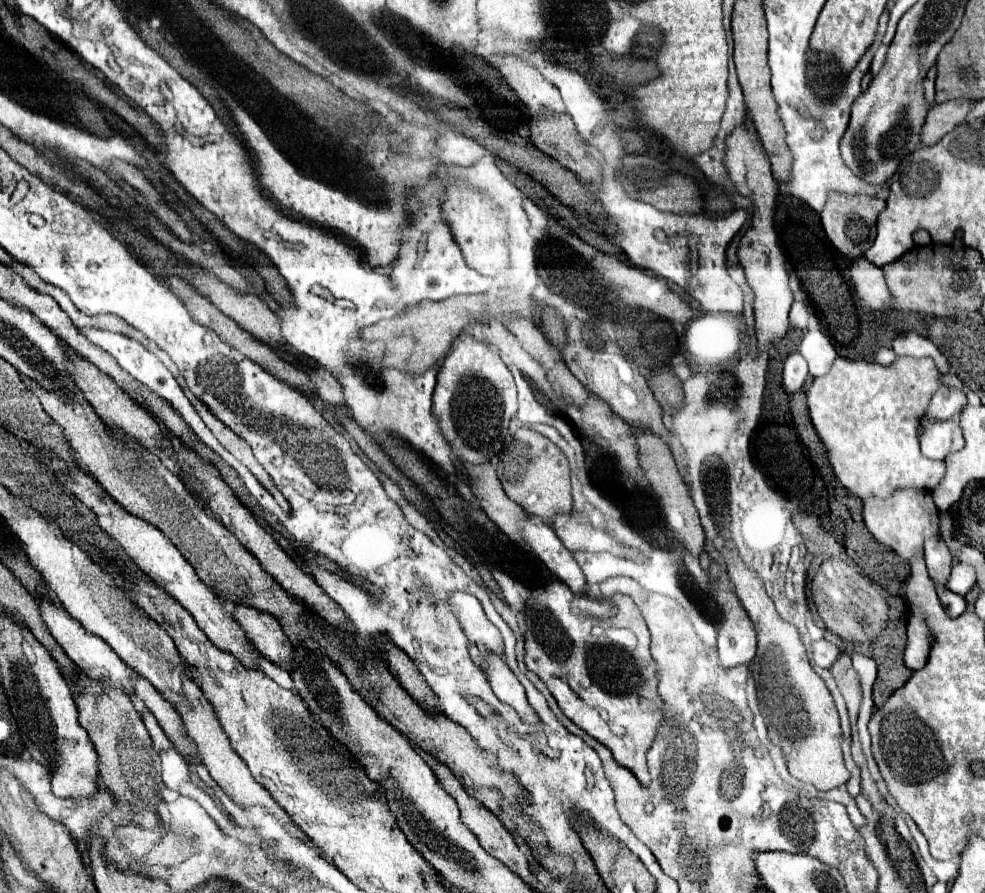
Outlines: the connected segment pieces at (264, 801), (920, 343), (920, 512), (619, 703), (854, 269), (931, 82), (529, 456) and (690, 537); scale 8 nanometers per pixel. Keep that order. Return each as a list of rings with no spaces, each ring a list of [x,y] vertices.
[[[187,680],[187,700],[191,700],[191,712],[183,712],[181,718],[185,722],[185,728],[187,728],[187,734],[193,738],[193,742],[197,744],[197,750],[199,750],[199,756],[203,760],[203,764],[207,766],[211,778],[225,790],[225,794],[243,810],[247,808],[253,808],[253,806],[261,806],[265,812],[269,812],[271,816],[275,816],[283,826],[285,830],[293,836],[293,838],[299,838],[299,840],[307,840],[307,836],[293,824],[293,820],[283,812],[283,808],[269,796],[269,792],[255,782],[255,778],[251,776],[247,764],[241,760],[241,756],[233,750],[231,742],[229,742],[229,736],[223,732],[221,724],[215,720],[215,712],[211,708],[211,704],[207,702],[207,698],[203,696],[203,692],[199,690],[199,686],[193,682],[193,680]]]
[[[903,334],[893,342],[893,350],[899,352],[899,356],[911,357],[931,357],[935,360],[939,372],[947,374],[949,372],[949,364],[947,358],[933,348],[933,344],[929,342],[929,338],[919,336],[919,334]]]
[[[895,490],[889,498],[869,496],[863,500],[863,520],[867,530],[885,546],[893,548],[903,560],[911,560],[915,552],[923,550],[923,540],[935,536],[939,510],[927,490]]]
[[[553,580],[545,588],[531,592],[525,606],[525,624],[527,670],[535,672],[547,684],[559,708],[571,722],[575,722],[581,730],[609,748],[615,762],[635,772],[635,778],[641,786],[649,786],[651,776],[647,770],[647,752],[663,720],[663,700],[657,692],[657,664],[649,654],[649,630],[635,602],[629,596],[591,600],[589,596],[573,594],[559,580]]]
[[[859,258],[849,268],[849,276],[851,276],[855,290],[861,296],[863,304],[871,310],[883,310],[887,296],[889,296],[889,288],[885,284],[883,270],[877,266],[871,266],[865,258]]]
[[[935,66],[927,72],[923,86],[925,86],[925,98],[927,98],[927,102],[933,104],[933,98],[935,98]]]
[[[521,428],[503,448],[497,464],[497,476],[505,494],[517,502],[527,514],[539,516],[545,524],[553,524],[557,514],[571,514],[571,482],[565,454],[545,436]]]
[[[635,428],[635,436],[637,436],[641,466],[645,470],[645,476],[649,480],[653,492],[659,496],[661,510],[663,510],[663,516],[667,520],[667,526],[673,530],[673,536],[685,546],[685,550],[689,550],[695,558],[699,558],[701,552],[703,552],[703,546],[705,546],[705,534],[703,534],[703,528],[699,524],[699,514],[693,506],[691,496],[689,496],[689,488],[685,486],[685,482],[683,482],[683,478],[681,478],[681,474],[675,466],[675,460],[671,456],[669,446],[659,436],[655,436],[647,430],[637,430]]]

